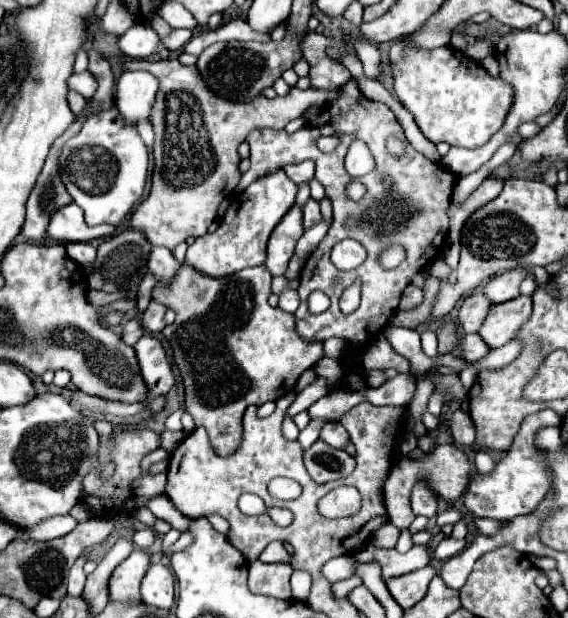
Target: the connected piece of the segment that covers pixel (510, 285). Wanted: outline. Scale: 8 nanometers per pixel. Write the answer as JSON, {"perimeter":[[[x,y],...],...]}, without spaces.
{"perimeter":[[[516,268],[516,270],[510,270],[510,272],[504,272],[504,274],[498,274],[498,276],[490,278],[490,280],[484,284],[482,292],[484,292],[486,298],[490,298],[494,304],[512,300],[512,298],[520,296],[518,286],[520,286],[520,282],[522,282],[526,276],[530,276],[530,274],[524,272],[524,270],[518,270],[518,268]]]}

